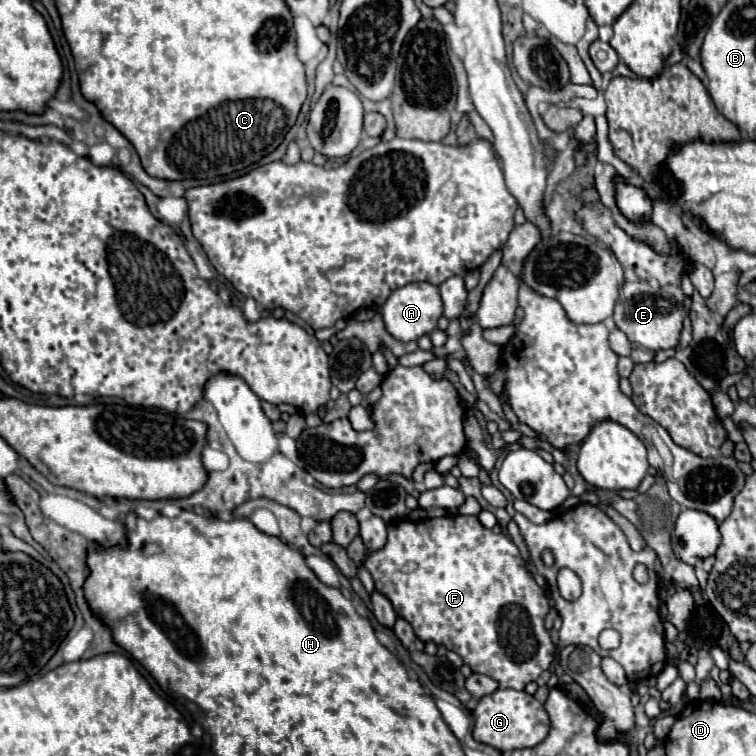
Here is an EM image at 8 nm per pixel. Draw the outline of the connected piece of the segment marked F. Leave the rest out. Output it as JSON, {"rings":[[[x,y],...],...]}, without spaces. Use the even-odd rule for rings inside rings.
{"rings":[[[436,517],[430,519],[430,527],[428,523],[416,521],[390,523],[386,545],[370,551],[364,567],[374,577],[376,589],[390,599],[396,615],[412,625],[418,639],[458,653],[474,673],[496,679],[500,689],[522,691],[550,667],[554,645],[544,629],[544,617],[550,611],[548,599],[524,569],[524,561],[512,539],[482,527],[476,517]]]}

